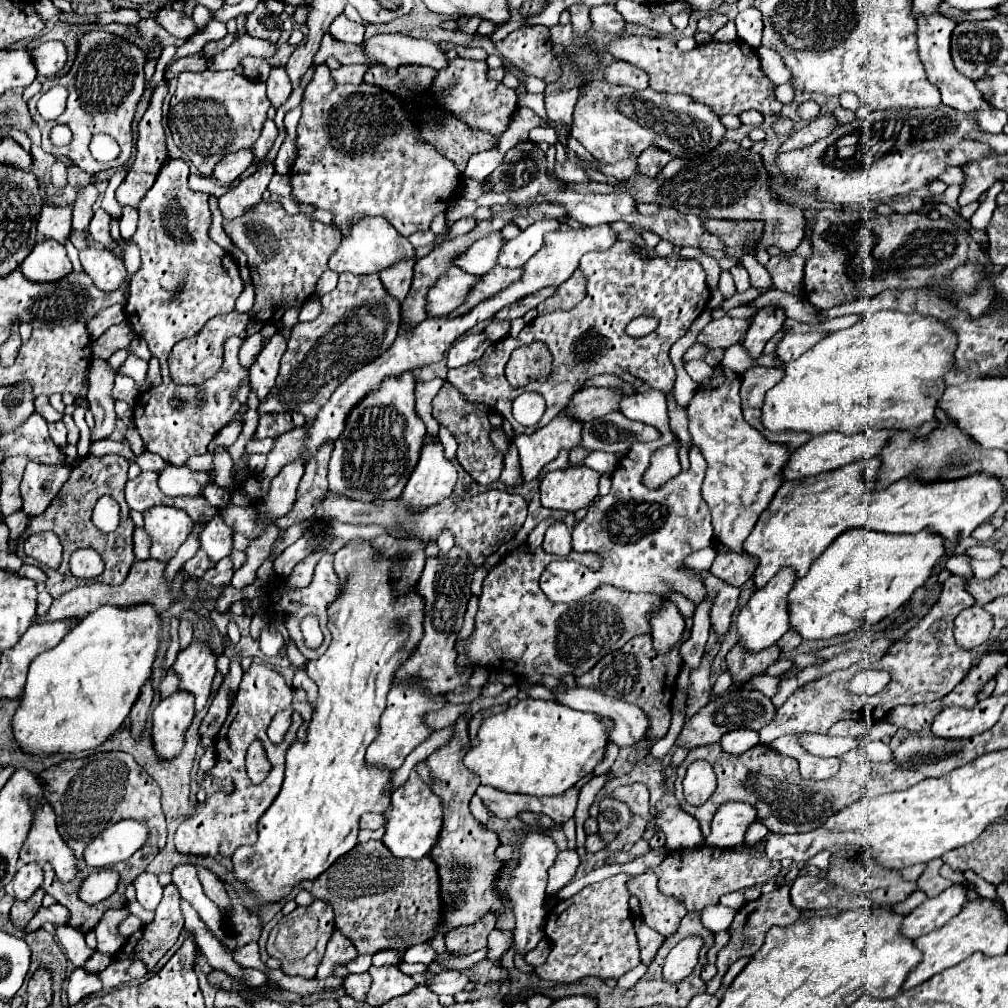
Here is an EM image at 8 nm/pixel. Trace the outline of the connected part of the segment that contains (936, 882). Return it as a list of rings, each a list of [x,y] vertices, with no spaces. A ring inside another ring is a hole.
[[[941,859],[929,861],[929,863],[925,865],[925,871],[921,873],[921,877],[917,879],[917,887],[923,889],[929,897],[939,895],[941,891],[945,891],[947,887],[953,885],[949,879],[943,879],[943,877],[939,875],[939,867],[941,867],[941,865],[943,865]]]

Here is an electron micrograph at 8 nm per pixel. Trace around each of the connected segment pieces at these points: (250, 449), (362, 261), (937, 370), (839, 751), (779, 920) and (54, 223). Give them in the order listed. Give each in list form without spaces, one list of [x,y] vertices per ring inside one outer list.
[[[265,437],[263,441],[249,441],[245,451],[251,455],[251,453],[269,453],[273,449],[273,443],[275,443],[277,437]]]
[[[365,217],[365,219],[361,219],[359,223],[353,225],[351,235],[343,237],[341,245],[337,247],[337,251],[329,259],[329,269],[337,271],[337,273],[349,271],[349,273],[355,273],[355,275],[371,275],[371,273],[379,273],[387,267],[393,267],[401,261],[415,259],[415,257],[417,257],[415,247],[387,219]]]
[[[879,311],[879,313],[873,313],[873,315],[865,315],[853,327],[829,333],[815,347],[805,351],[799,359],[787,363],[783,367],[785,377],[765,395],[765,403],[761,407],[763,409],[763,425],[767,429],[771,429],[771,431],[791,429],[791,431],[809,431],[811,435],[819,435],[819,433],[825,433],[825,431],[841,431],[841,433],[851,435],[851,433],[859,433],[859,431],[877,431],[877,429],[883,429],[883,427],[909,429],[919,437],[927,435],[929,431],[933,431],[939,425],[939,421],[935,417],[935,411],[937,411],[939,399],[941,399],[941,395],[945,393],[945,387],[947,387],[945,381],[943,381],[943,375],[949,373],[953,363],[955,363],[955,357],[953,357],[955,349],[957,349],[957,333],[953,329],[945,327],[945,323],[941,319],[937,319],[937,317],[921,315],[921,313],[901,313],[901,311]]]
[[[795,733],[793,737],[797,737],[797,741],[803,745],[805,751],[819,757],[841,757],[843,753],[855,749],[861,741],[867,739],[867,735],[863,735],[861,739],[845,739],[845,737],[827,737],[815,733],[801,733],[801,735]]]
[[[785,883],[779,885],[771,893],[763,893],[759,899],[745,903],[737,911],[737,915],[735,915],[735,919],[733,919],[733,923],[729,927],[729,943],[717,953],[717,963],[715,963],[717,965],[717,975],[707,983],[707,993],[713,995],[721,987],[723,975],[727,973],[727,969],[737,959],[741,959],[741,957],[753,957],[761,949],[761,945],[765,941],[765,933],[767,933],[769,927],[773,927],[773,925],[791,925],[791,923],[795,923],[799,919],[799,915],[801,915],[801,911],[795,909],[791,905],[791,901],[789,901],[789,885],[785,885]]]
[[[43,205],[43,209],[45,217],[39,217],[37,225],[39,237],[51,237],[59,243],[65,243],[71,233],[72,209],[57,205]]]

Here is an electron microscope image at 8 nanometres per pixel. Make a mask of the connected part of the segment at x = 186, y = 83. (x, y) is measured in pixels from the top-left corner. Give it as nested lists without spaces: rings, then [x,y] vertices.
[[[201,71],[201,73],[181,73],[179,83],[175,89],[175,95],[171,97],[171,109],[169,109],[169,129],[173,133],[175,143],[183,149],[187,159],[199,169],[201,175],[211,175],[213,167],[229,153],[251,147],[261,127],[267,119],[269,109],[269,97],[265,93],[263,81],[253,81],[241,75],[235,75],[235,71]]]

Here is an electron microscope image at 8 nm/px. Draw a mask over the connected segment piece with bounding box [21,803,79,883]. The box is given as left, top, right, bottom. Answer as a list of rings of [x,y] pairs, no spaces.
[[[45,803],[43,809],[35,813],[33,831],[29,833],[29,839],[21,849],[21,861],[37,865],[51,863],[61,883],[69,883],[79,875],[75,851],[57,833],[55,815],[49,803]]]

